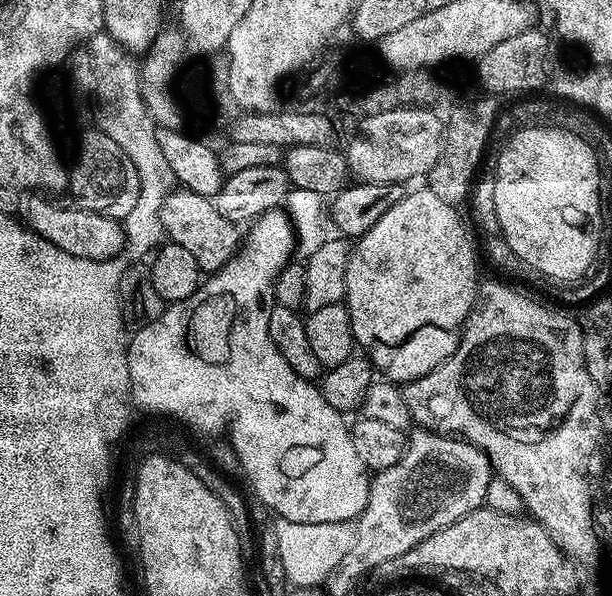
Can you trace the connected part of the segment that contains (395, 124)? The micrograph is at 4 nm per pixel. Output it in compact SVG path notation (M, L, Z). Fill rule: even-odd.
M413 104L361 117L360 127L349 140L346 149L351 177L361 182L408 184L411 178L423 179L427 176L444 147L446 125L443 117L439 118L434 111L428 109L432 108L421 108Z

